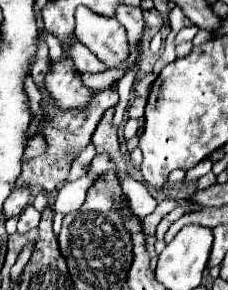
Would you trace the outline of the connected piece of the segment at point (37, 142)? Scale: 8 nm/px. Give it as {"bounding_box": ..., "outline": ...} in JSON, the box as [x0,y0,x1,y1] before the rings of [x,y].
{"bounding_box":[24,135,46,159],"outline":[[[42,135],[38,137],[32,137],[26,141],[26,149],[24,149],[24,159],[32,159],[32,157],[38,157],[40,153],[44,153],[46,149],[46,141]]]}

